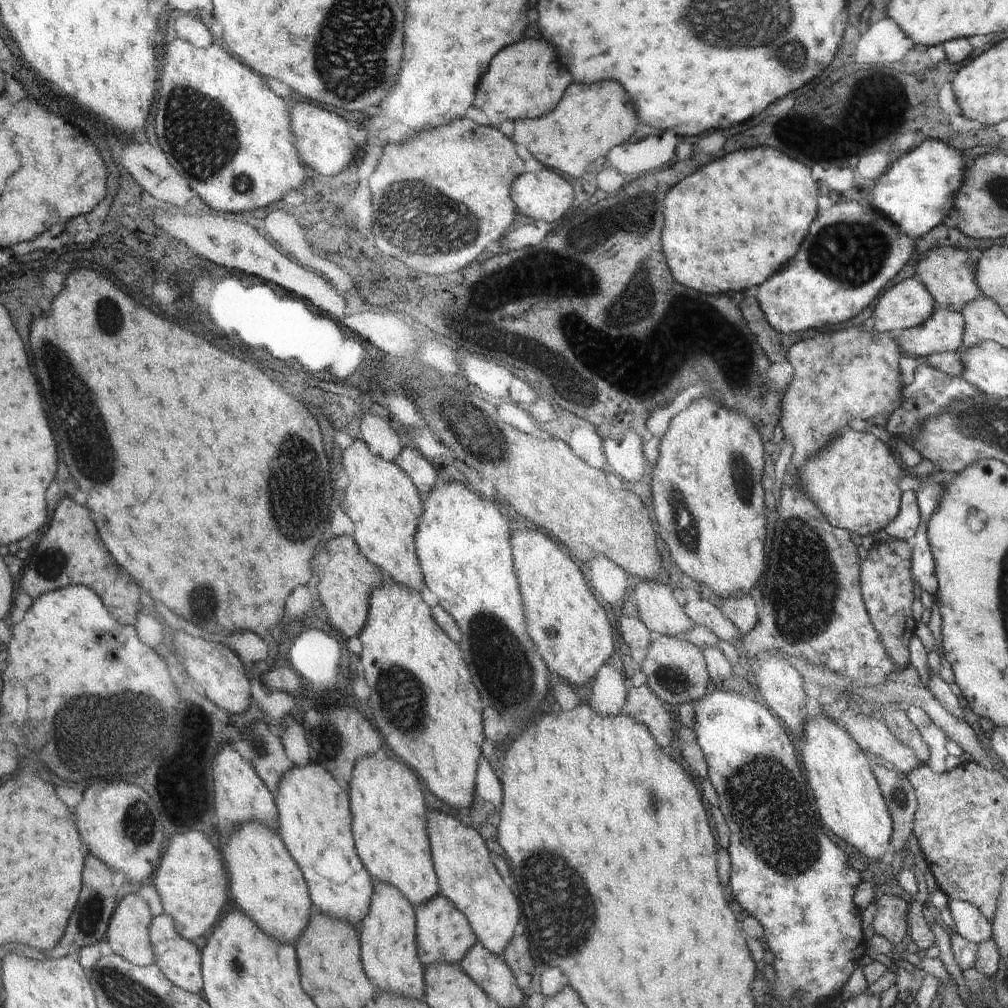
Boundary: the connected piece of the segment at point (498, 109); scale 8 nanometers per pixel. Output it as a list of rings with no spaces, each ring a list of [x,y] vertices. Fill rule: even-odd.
[[[522,40],[514,46],[508,46],[494,58],[490,74],[481,77],[478,102],[473,102],[486,113],[490,124],[497,129],[505,120],[535,119],[550,113],[560,102],[566,86],[572,82],[570,72],[560,66],[554,48],[544,40]]]

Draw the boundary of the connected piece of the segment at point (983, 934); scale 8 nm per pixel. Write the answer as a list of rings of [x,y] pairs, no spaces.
[[[960,899],[949,900],[948,908],[962,938],[979,945],[992,939],[991,922],[974,906]]]

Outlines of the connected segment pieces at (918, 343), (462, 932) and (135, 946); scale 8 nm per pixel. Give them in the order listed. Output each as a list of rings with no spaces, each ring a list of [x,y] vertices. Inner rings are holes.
[[[935,304],[928,321],[894,334],[902,356],[927,357],[934,353],[960,352],[964,345],[966,318]]]
[[[438,894],[417,908],[417,951],[424,967],[428,965],[456,963],[470,953],[477,942],[476,932],[470,926],[469,919],[450,902],[447,896]]]
[[[137,893],[126,895],[111,922],[107,950],[143,967],[156,964],[157,956],[151,938],[154,919],[145,898]]]

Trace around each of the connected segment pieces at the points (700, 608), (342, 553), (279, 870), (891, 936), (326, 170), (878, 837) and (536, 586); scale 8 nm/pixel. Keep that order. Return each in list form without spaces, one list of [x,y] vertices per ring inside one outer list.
[[[706,599],[690,601],[683,609],[697,625],[706,626],[720,640],[726,640],[738,647],[742,644],[742,634],[739,628],[728,620],[712,602],[708,602]]]
[[[338,536],[328,542],[330,562],[324,568],[324,574],[318,584],[318,594],[328,612],[329,623],[336,630],[344,632],[348,638],[358,636],[368,620],[368,598],[372,598],[374,589],[380,588],[388,580],[384,572],[380,572],[369,559],[364,558],[352,536]]]
[[[246,821],[236,833],[220,840],[219,846],[232,879],[232,905],[242,909],[272,938],[296,942],[314,906],[301,867],[282,842],[281,835],[263,822]]]
[[[883,894],[875,900],[874,928],[879,935],[885,936],[896,945],[906,936],[906,902],[901,897]]]
[[[310,102],[294,104],[294,136],[299,153],[306,164],[323,175],[334,176],[346,170],[352,164],[358,150],[354,140],[350,138],[350,122],[340,114],[324,110]]]
[[[816,706],[816,710],[811,712],[805,737],[799,746],[802,758],[806,758],[806,774],[810,774],[810,786],[814,786],[814,796],[818,798],[818,814],[822,814],[822,824],[844,842],[850,842],[854,848],[858,848],[862,857],[880,858],[886,852],[894,830],[880,783],[873,773],[868,754],[853,739],[853,735],[840,722],[822,715],[820,709]]]
[[[518,530],[514,534],[514,558],[518,558],[518,574],[522,574],[526,624],[536,650],[550,672],[562,676],[568,684],[588,684],[612,656],[614,646],[608,616],[592,596],[584,574],[570,556],[560,552],[560,548],[540,530]]]

